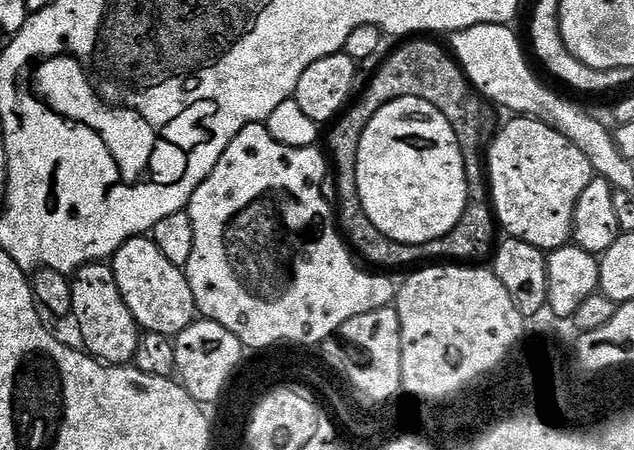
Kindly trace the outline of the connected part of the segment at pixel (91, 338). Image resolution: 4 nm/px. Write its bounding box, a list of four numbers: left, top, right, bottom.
[71,264,142,365]

